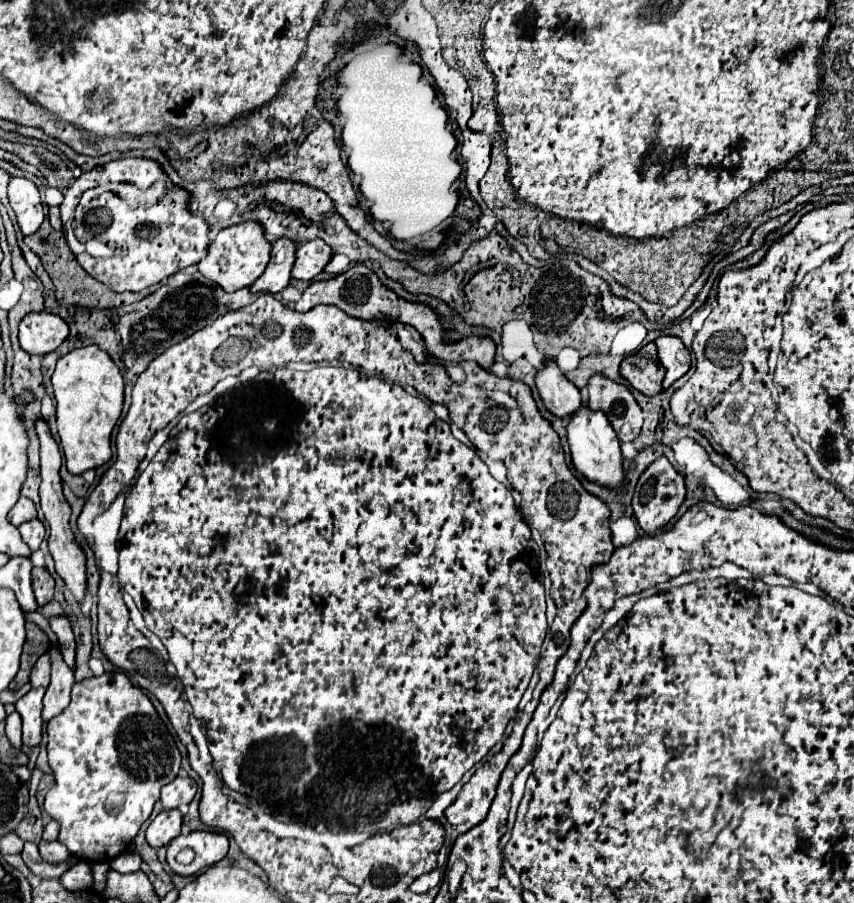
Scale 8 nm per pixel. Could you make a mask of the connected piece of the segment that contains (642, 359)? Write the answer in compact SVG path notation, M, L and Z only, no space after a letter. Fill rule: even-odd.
M650 342L642 346L636 354L630 354L620 364L620 374L630 382L632 388L644 396L656 396L662 390L664 368L656 356L656 344Z

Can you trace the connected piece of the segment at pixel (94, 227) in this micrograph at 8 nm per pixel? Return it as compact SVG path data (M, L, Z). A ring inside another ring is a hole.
M132 158L132 160L120 160L124 162L124 172L120 172L120 168L116 170L116 164L110 162L104 168L98 166L90 172L84 172L66 192L64 192L64 202L60 204L60 217L64 226L64 236L66 242L70 246L70 250L74 252L76 260L80 262L80 266L94 276L98 282L110 286L114 292L138 292L144 290L148 286L158 284L160 280L176 274L178 270L190 266L190 264L198 264L206 252L208 252L208 224L204 218L196 218L188 212L188 200L190 194L184 190L176 190L172 188L170 180L162 174L162 168L154 162L154 160L142 160L142 158ZM152 174L156 174L156 182L164 182L166 192L160 198L144 198L138 196L138 192L132 190L148 190L154 186L152 182ZM138 196L146 202L132 202Z

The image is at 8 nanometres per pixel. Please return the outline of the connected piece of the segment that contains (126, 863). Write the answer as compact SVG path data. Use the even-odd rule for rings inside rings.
M122 852L116 860L110 862L110 868L116 872L136 872L140 868L140 854L138 852Z

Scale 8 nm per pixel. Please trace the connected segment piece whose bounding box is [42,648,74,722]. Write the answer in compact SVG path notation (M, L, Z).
M50 648L48 654L52 656L52 680L46 688L46 696L42 702L42 720L48 722L70 704L70 688L74 684L74 672L62 660L58 648Z

